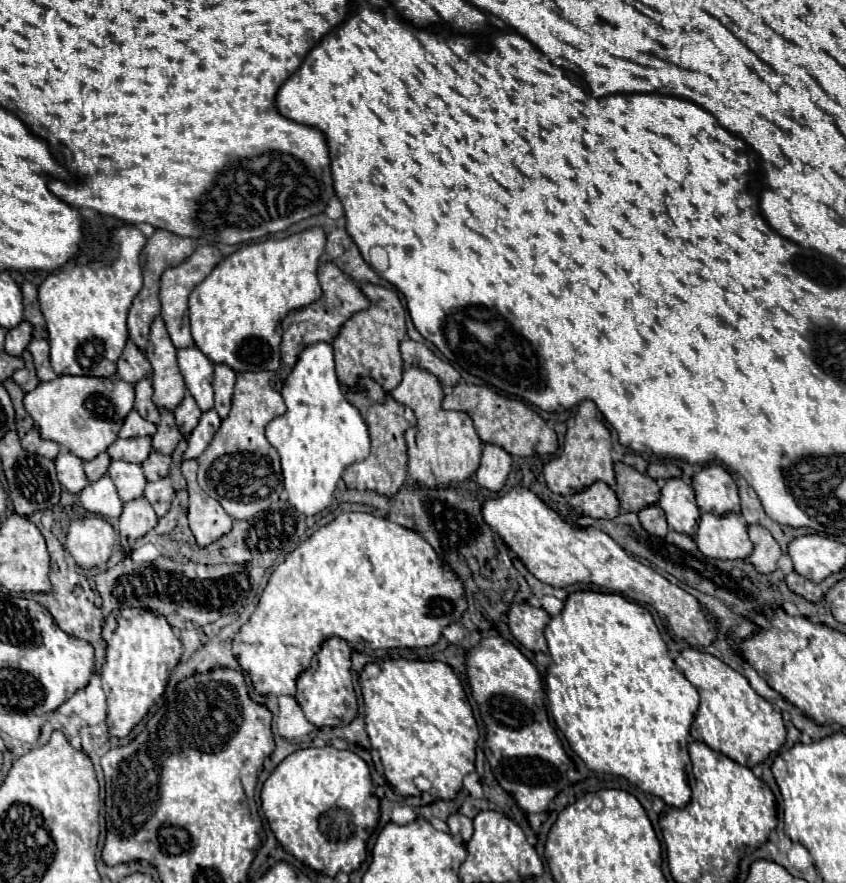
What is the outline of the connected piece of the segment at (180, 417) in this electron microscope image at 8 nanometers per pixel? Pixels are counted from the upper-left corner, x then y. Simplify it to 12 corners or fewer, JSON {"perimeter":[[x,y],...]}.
{"perimeter":[[187,392],[173,410],[185,436],[197,426],[201,412]]}

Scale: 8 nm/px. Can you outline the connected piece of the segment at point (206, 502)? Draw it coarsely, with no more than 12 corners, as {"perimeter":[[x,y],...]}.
{"perimeter":[[183,460],[189,528],[199,546],[231,530],[233,518],[197,484],[197,460]]}

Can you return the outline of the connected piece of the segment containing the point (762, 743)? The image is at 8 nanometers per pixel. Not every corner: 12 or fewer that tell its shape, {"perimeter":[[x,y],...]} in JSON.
{"perimeter":[[697,648],[675,664],[701,698],[691,736],[749,768],[783,746],[781,712]]}

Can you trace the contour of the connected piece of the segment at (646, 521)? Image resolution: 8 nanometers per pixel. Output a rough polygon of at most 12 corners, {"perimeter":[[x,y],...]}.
{"perimeter":[[659,504],[637,512],[641,526],[655,536],[667,534]]}

